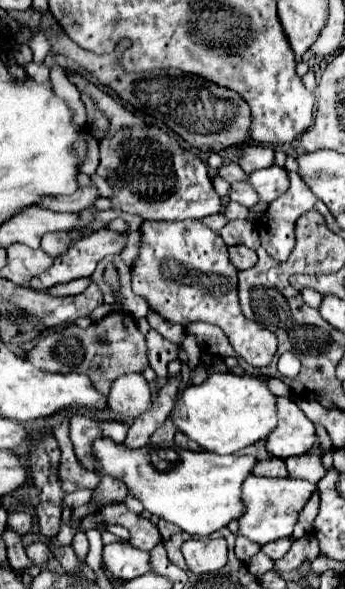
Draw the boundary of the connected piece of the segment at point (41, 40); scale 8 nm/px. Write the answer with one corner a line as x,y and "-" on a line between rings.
39,31
37,35
33,35
33,39
31,39
31,43
29,43
29,47
31,47
31,51
33,51
33,63
43,65
47,53
51,51
51,39
49,39
49,37
51,37
51,35
47,35
47,31
45,31
45,33

